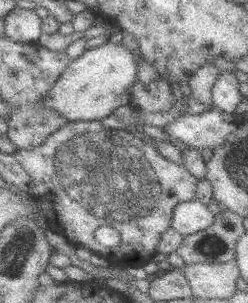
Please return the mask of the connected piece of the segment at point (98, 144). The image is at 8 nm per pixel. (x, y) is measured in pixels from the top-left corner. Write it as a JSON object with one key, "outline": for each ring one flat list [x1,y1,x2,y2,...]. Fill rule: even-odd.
{"outline":[[69,121,56,130,48,139,31,150,20,150,16,154,27,170,33,184,28,195,40,204,48,228,64,235,74,246,90,248,108,255,114,265,129,267,153,261,164,232,172,228,176,206,197,198,197,182,200,182,182,164,171,162,157,147,146,143,126,129,108,129,100,121],[107,224,117,230,121,241,116,249,105,249,97,240,95,232]]}

